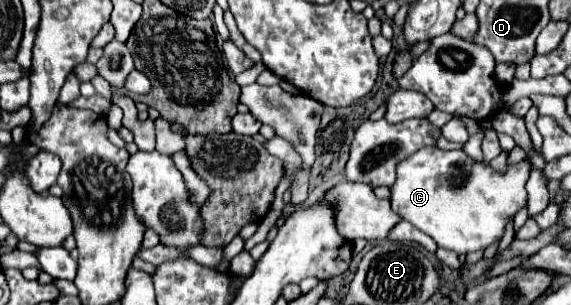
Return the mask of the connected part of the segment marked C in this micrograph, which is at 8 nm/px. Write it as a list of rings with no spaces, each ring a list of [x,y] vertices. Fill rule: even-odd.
[[[425,146],[397,166],[397,180],[391,188],[391,206],[393,210],[407,222],[411,222],[421,232],[429,234],[439,248],[469,254],[477,250],[485,250],[491,244],[499,242],[505,234],[507,224],[515,218],[515,214],[527,204],[525,184],[529,180],[531,166],[525,160],[517,164],[507,162],[507,172],[497,172],[491,164],[479,162],[465,154],[463,150],[441,150],[437,146]]]

